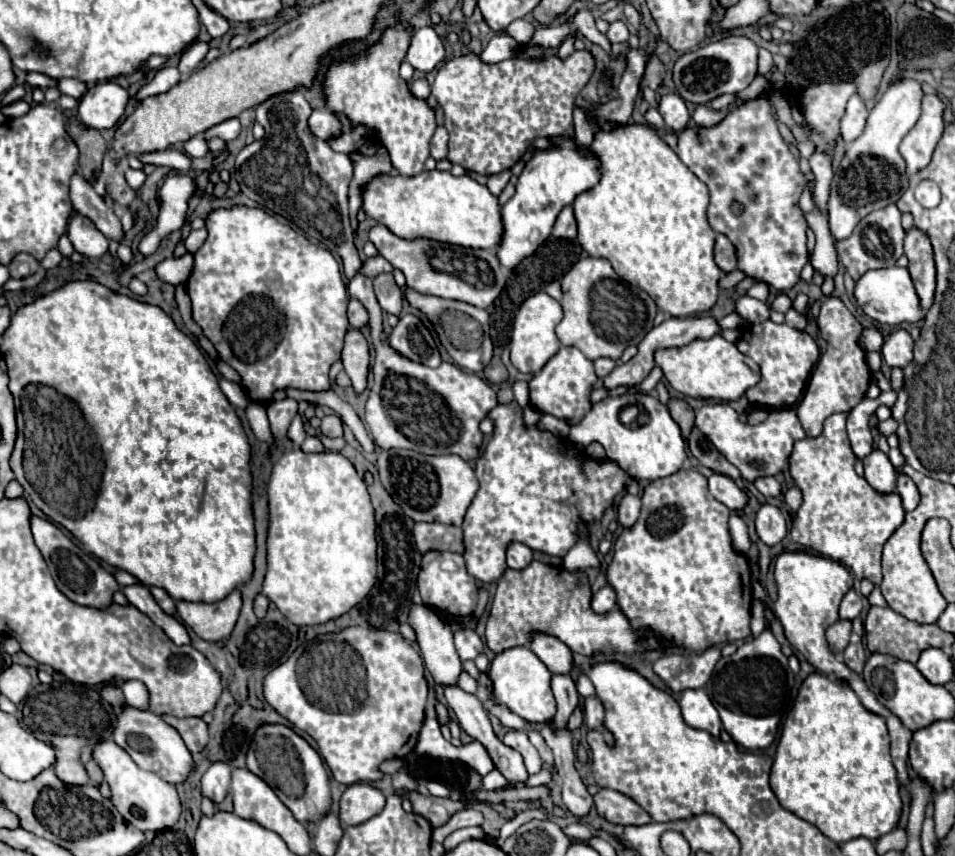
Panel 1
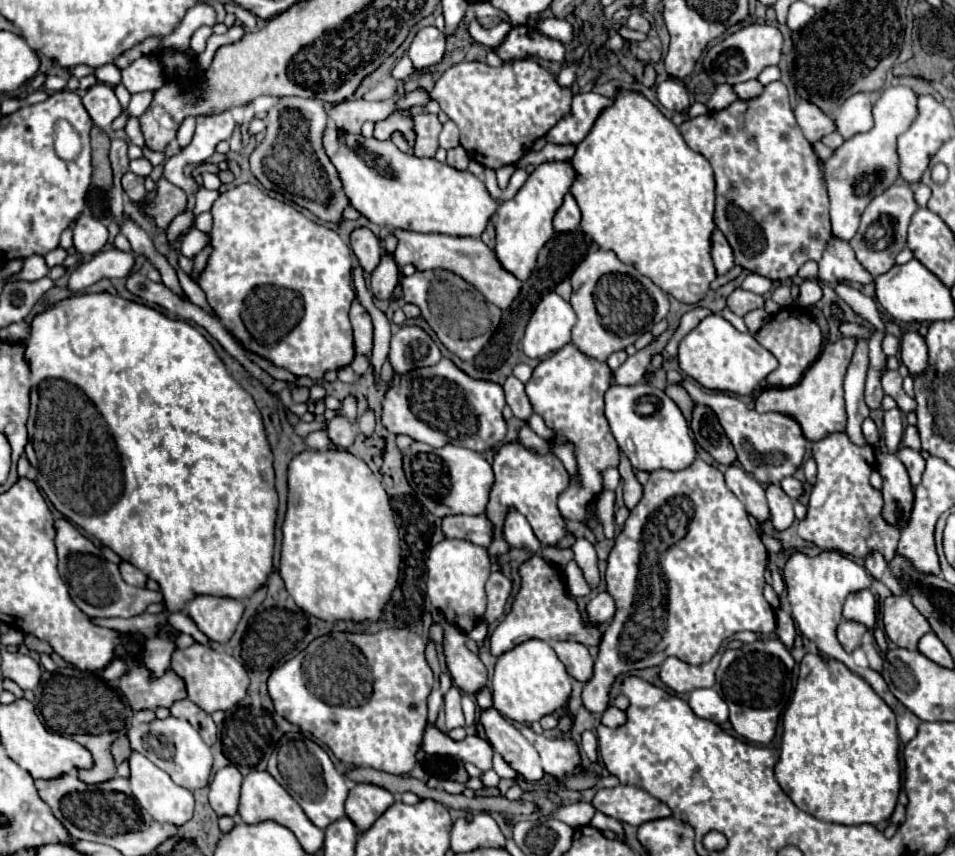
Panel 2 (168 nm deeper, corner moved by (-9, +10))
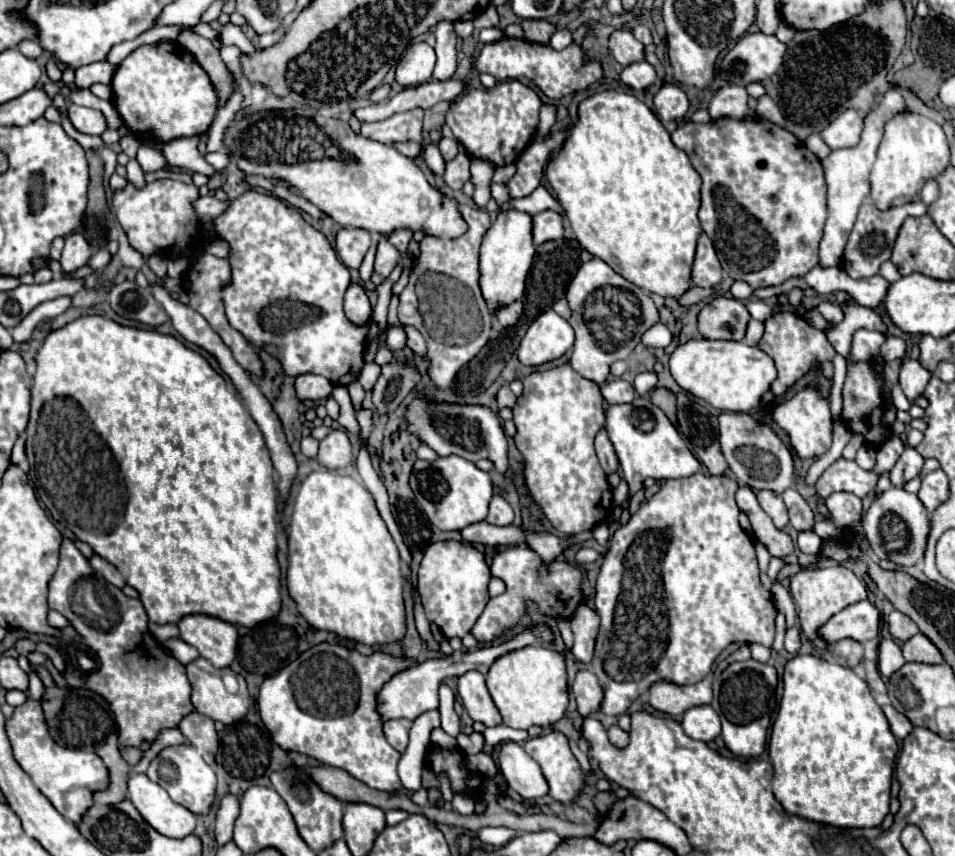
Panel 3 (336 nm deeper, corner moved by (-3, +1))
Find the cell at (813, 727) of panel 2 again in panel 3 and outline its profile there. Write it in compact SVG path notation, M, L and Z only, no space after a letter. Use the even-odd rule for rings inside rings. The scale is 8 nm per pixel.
M795 655L783 673L783 699L773 723L769 757L775 769L771 787L775 799L801 819L845 829L879 827L889 813L891 779L897 757L897 739L889 723L869 693L869 687L849 667L829 663L815 655Z

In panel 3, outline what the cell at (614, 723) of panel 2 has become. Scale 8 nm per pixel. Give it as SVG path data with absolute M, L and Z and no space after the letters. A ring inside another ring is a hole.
M613 725L607 729L607 735L609 735L609 741L615 745L615 747L625 747L627 741L629 741L629 735L619 727L619 725Z

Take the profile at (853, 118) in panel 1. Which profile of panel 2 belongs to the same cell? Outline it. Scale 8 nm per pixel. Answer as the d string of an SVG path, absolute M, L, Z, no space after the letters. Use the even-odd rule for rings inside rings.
M853 94L843 102L839 112L835 114L835 126L837 132L847 140L853 138L859 132L867 132L873 126L873 116L871 116L871 100L869 94Z

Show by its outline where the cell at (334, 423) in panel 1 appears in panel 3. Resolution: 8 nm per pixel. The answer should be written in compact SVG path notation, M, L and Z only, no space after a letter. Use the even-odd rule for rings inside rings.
M331 431L319 445L317 461L327 469L347 469L353 461L353 449L345 431Z

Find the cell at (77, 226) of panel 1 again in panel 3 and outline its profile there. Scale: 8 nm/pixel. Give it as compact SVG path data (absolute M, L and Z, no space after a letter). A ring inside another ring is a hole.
M71 233L65 237L65 249L59 261L61 261L63 271L71 273L83 267L91 255L93 255L93 247L89 245L89 241L81 233Z

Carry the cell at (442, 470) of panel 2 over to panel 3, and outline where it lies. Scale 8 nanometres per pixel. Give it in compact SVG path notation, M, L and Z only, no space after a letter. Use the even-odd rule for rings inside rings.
M457 455L439 457L435 461L415 461L409 485L427 519L443 531L459 531L465 525L483 521L487 517L487 507L493 497L493 483L489 473L477 469L475 463Z

